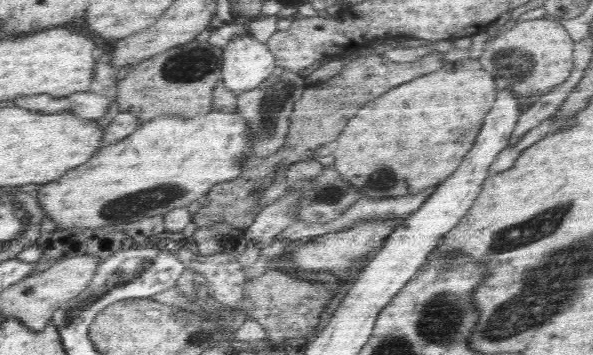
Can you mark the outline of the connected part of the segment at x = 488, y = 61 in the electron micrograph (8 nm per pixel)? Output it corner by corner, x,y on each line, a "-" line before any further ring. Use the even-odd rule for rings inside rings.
550,17
533,19
516,24
511,29
504,29
502,34
491,40
488,47
481,50
482,55
477,61
482,63
485,71
495,75
498,91
510,89
517,98
522,100
534,95
542,96
550,89
561,85
569,77
574,65
574,45
575,42
565,28
555,19

